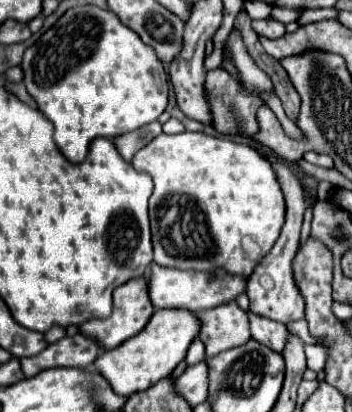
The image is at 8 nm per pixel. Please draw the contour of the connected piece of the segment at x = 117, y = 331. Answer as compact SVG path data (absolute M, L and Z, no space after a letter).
M143 277L131 279L131 281L127 281L127 283L123 283L121 287L115 289L111 317L85 321L85 323L79 325L79 333L89 337L89 339L95 339L103 349L115 349L117 345L121 345L129 337L137 335L147 325L151 313L153 313L153 305L151 305L151 301L147 297L147 283L145 283L145 279Z

